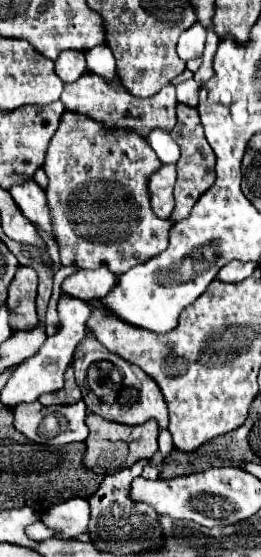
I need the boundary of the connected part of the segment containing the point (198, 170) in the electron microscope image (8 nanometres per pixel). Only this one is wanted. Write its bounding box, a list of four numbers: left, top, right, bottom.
[170,104,216,224]

